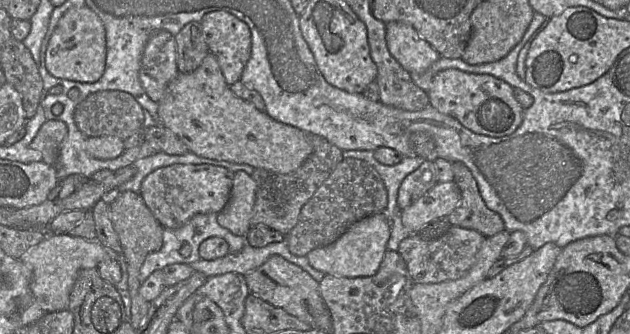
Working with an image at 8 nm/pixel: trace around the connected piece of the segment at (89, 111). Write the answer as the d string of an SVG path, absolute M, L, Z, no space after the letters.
M104 90L90 94L75 110L75 123L87 137L115 136L125 140L143 129L144 109L129 93Z

